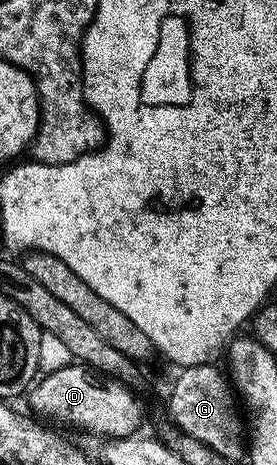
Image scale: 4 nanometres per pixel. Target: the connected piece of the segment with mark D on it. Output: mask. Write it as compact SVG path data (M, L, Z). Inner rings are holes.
M84 364L51 370L44 377L32 387L31 395L34 408L47 417L70 422L89 434L102 434L105 440L131 438L140 431L137 429L141 426L141 402L133 395L136 394L134 387L120 378L110 378L102 370L94 370Z

